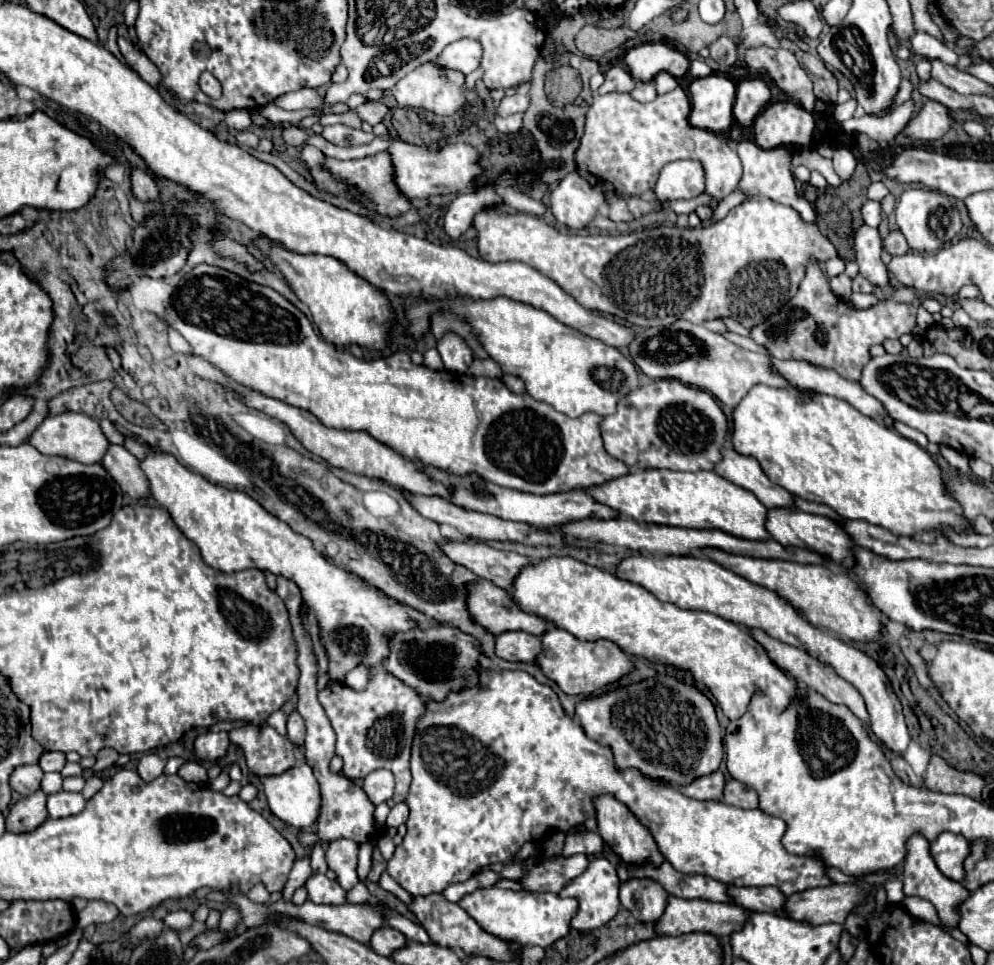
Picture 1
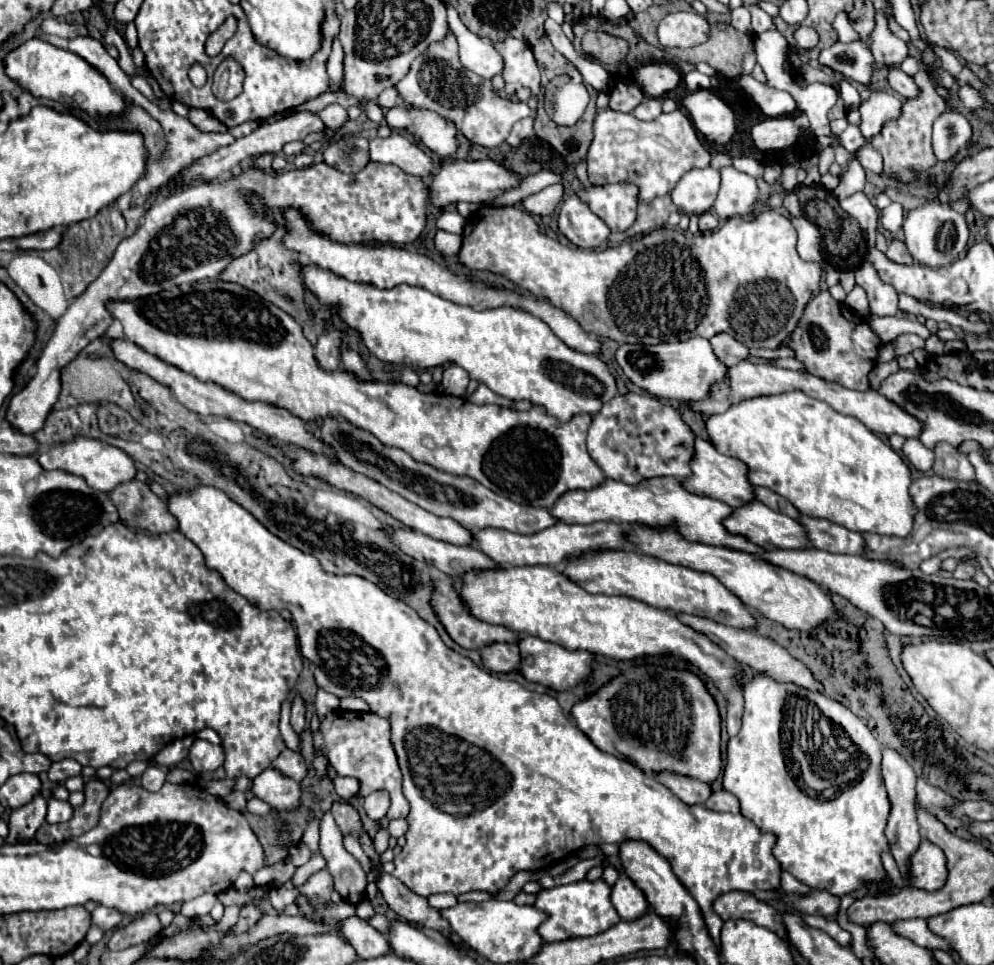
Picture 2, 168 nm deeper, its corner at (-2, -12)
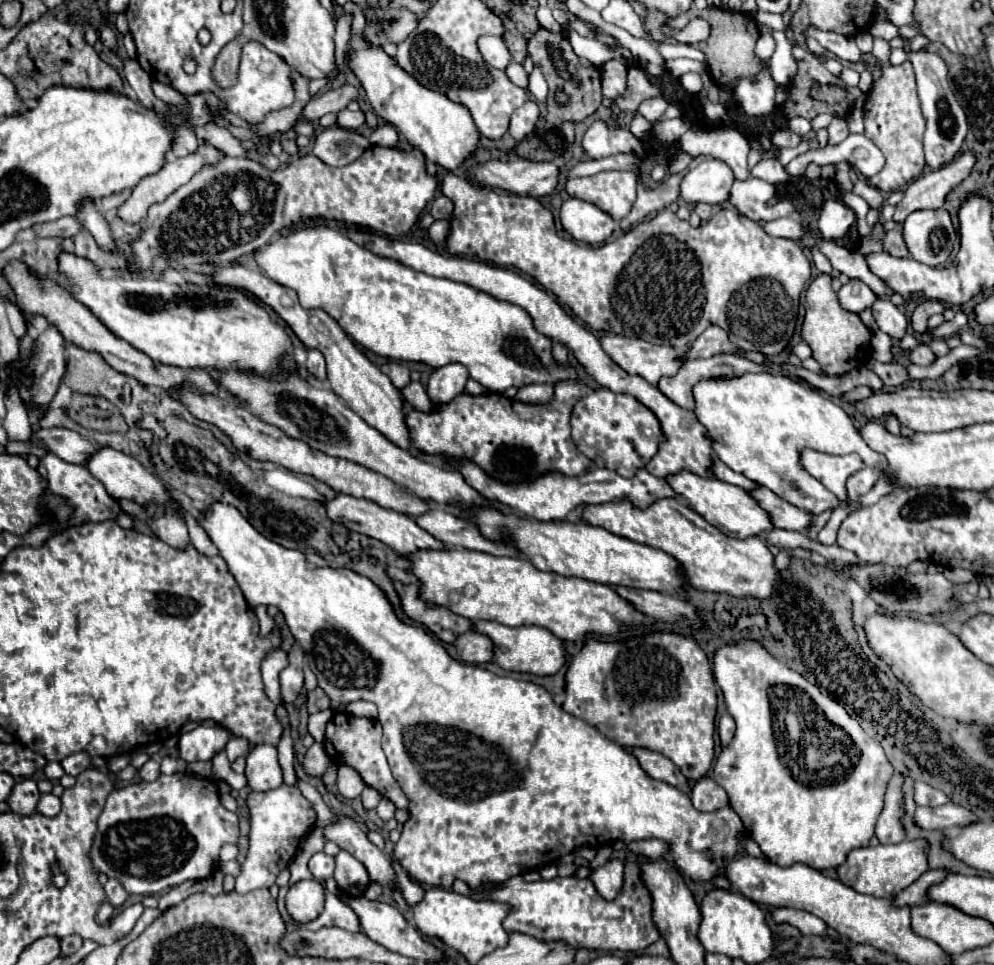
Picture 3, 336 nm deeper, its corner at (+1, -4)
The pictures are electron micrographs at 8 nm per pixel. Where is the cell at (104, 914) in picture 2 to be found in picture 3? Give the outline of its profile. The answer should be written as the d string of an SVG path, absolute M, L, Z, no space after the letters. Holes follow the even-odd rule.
M108 879L108 883L104 885L104 891L106 891L106 901L110 901L114 907L122 907L122 903L128 897L124 887L120 887L120 883L116 883L116 879Z

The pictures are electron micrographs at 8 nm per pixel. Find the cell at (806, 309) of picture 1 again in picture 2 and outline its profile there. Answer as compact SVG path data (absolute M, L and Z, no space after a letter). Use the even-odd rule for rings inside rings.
M829 291L815 295L801 315L795 331L789 337L789 347L795 351L795 357L805 365L805 371L827 381L835 381L847 389L869 391L869 373L875 367L881 339L871 327L859 319L847 305L837 303Z

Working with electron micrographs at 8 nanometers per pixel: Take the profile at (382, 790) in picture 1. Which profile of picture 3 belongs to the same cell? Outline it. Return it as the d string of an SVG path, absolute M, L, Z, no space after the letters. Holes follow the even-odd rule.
M366 787L362 791L362 805L364 805L364 809L374 809L380 803L380 799L382 799L380 793L376 789L372 789L372 787Z

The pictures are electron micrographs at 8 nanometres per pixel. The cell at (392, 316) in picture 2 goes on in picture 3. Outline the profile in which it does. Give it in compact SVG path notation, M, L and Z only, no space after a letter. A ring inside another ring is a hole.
M326 225L282 233L278 239L256 249L252 257L268 279L294 289L304 309L326 311L356 343L376 355L396 361L420 361L434 369L448 363L462 363L470 377L492 393L504 393L508 387L522 387L530 383L558 383L564 379L576 379L576 371L572 367L554 363L550 339L534 329L530 315L522 307L498 301L468 285L430 277L398 261L378 257L372 251L358 247L344 233Z

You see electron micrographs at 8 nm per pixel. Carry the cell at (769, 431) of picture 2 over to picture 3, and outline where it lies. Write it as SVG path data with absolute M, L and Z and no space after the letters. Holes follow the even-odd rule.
M744 373L732 379L702 379L694 385L692 395L696 401L696 419L706 427L706 437L720 461L798 509L818 515L846 505L800 467L798 455L806 447L830 455L858 453L862 457L866 469L852 475L846 483L850 501L868 493L886 469L886 459L864 443L852 419L830 397L786 375Z

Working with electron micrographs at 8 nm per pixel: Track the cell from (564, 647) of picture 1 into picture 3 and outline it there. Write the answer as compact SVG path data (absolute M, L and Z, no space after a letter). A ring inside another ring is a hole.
M474 621L472 631L486 635L494 643L494 663L506 671L524 671L534 675L554 675L564 665L564 647L558 637L542 627L504 627L496 621Z

